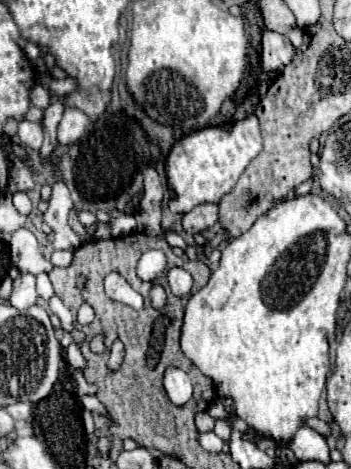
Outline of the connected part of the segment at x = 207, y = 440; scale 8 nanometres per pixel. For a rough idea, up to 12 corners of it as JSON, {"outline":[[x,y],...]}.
{"outline":[[214,431],[200,433],[204,449],[222,451],[224,441]]}

